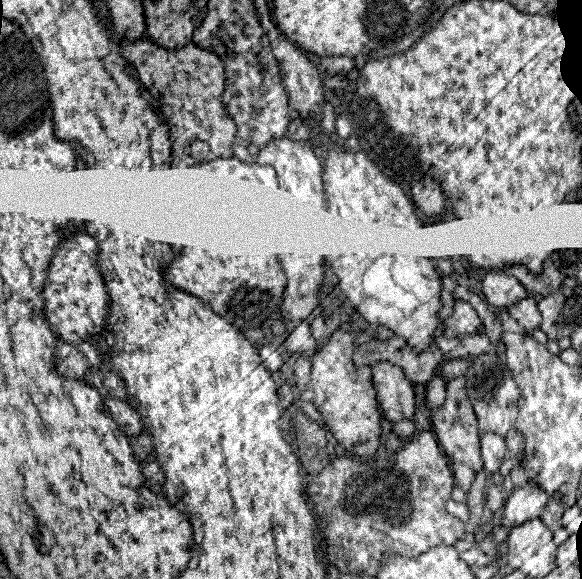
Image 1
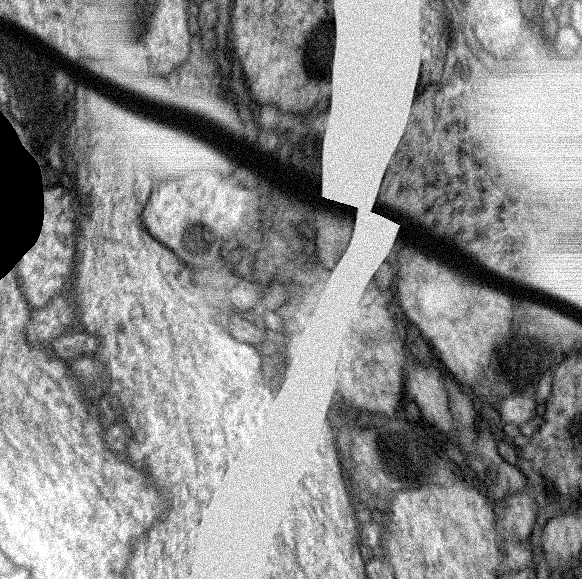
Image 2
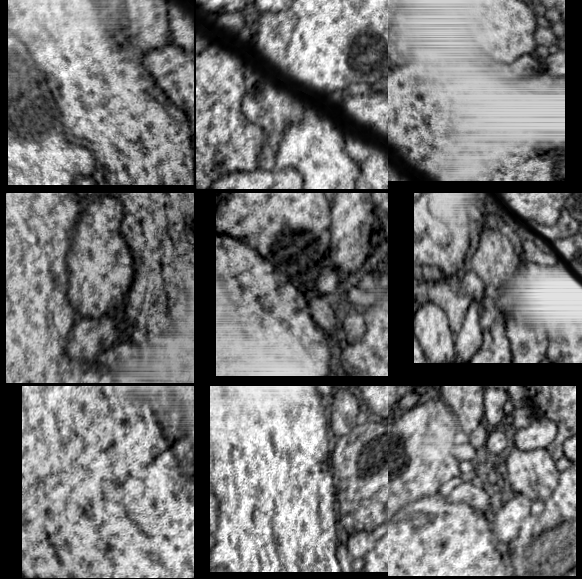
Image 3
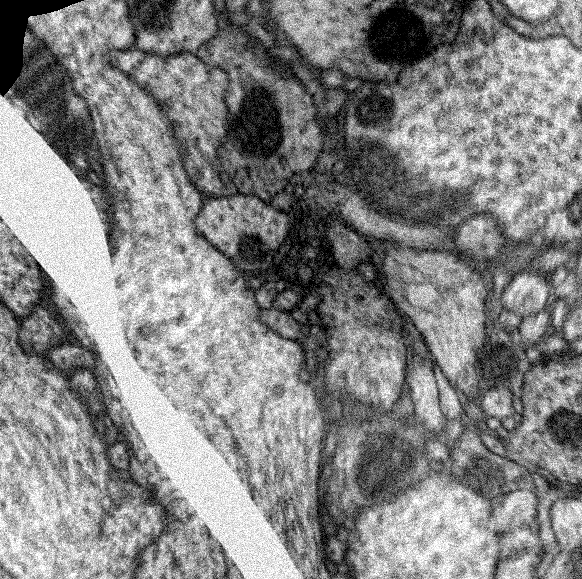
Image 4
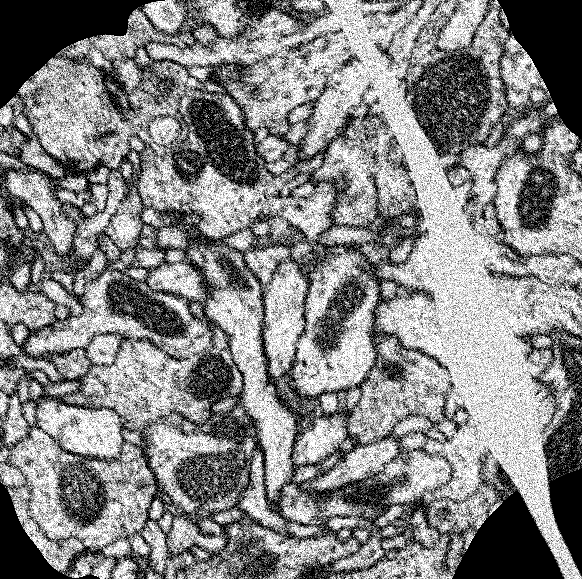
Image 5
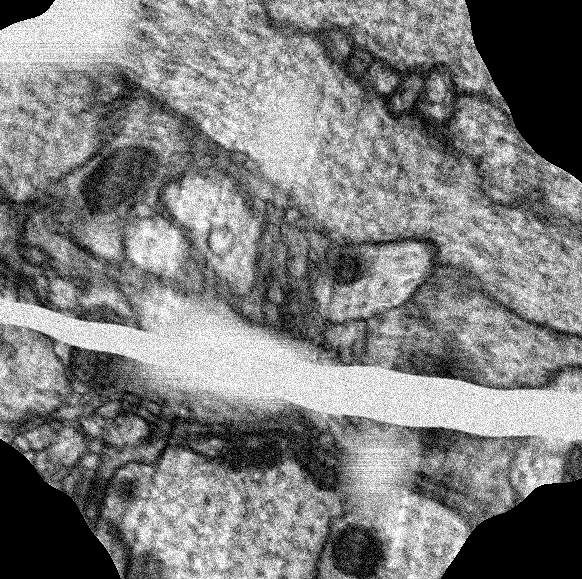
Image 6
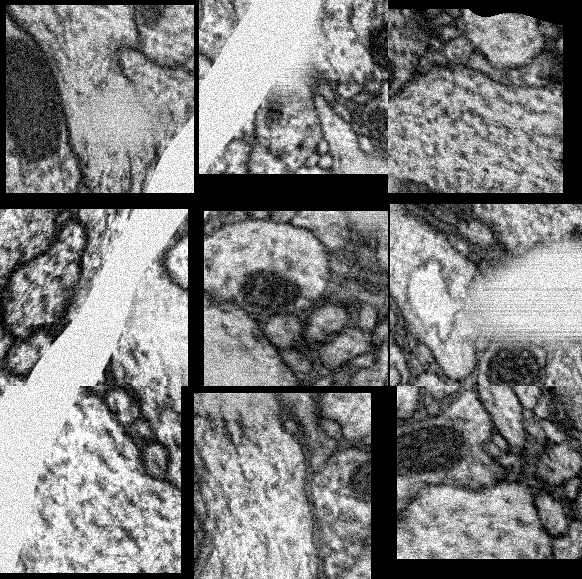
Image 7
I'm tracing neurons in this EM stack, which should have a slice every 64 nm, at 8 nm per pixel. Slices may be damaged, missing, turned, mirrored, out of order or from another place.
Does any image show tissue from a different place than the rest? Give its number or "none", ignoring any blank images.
5

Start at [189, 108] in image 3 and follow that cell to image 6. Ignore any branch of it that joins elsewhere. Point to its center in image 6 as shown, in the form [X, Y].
[506, 350]

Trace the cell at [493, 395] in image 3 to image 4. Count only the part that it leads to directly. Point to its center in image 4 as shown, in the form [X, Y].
[499, 403]

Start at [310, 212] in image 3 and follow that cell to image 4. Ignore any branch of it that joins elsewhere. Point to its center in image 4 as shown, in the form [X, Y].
[251, 233]

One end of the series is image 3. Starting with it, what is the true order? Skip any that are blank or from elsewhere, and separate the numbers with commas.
3, 1, 7, 6, 2, 4

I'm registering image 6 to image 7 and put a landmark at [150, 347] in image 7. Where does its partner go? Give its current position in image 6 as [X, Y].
[386, 176]

